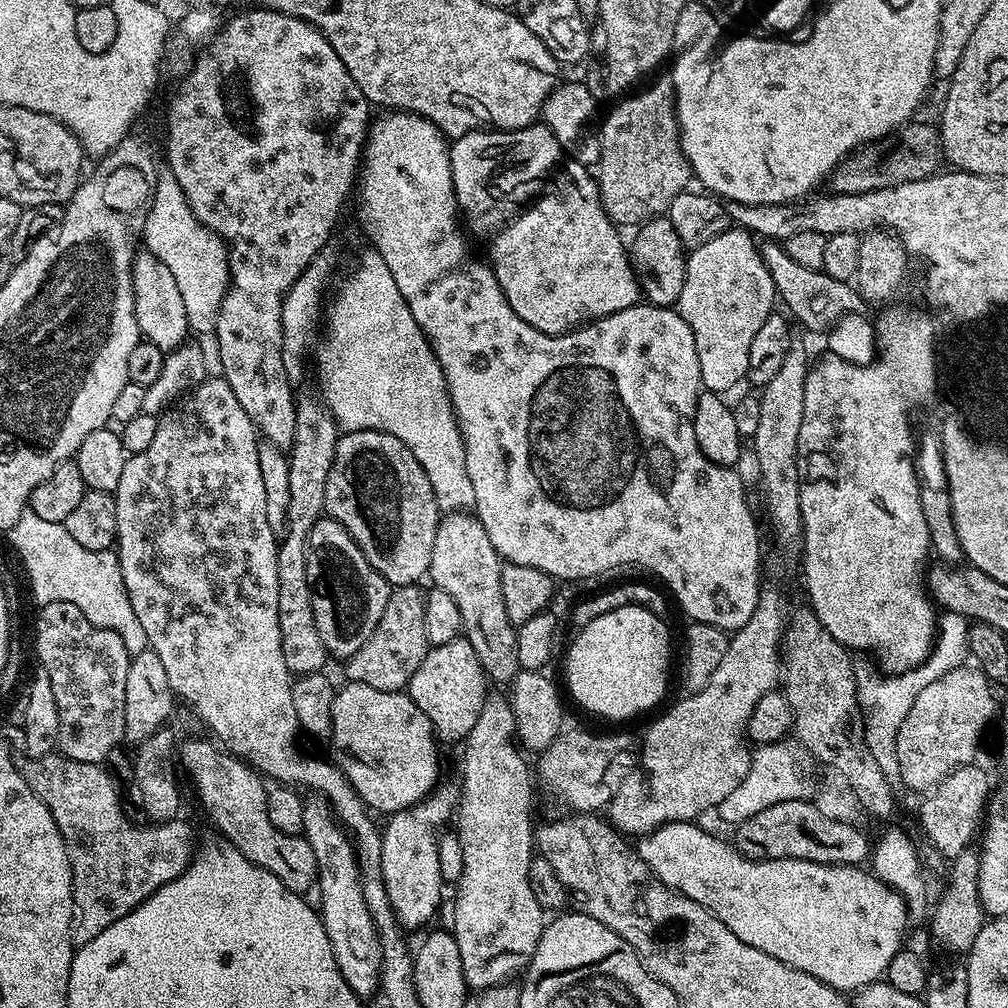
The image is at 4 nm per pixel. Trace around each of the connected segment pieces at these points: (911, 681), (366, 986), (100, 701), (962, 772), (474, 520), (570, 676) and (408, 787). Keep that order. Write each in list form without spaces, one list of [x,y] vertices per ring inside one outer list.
[[[944,612],[937,621],[936,639],[933,641],[930,655],[918,667],[904,672],[883,674],[871,661],[869,663],[864,661],[867,660],[864,658],[853,665],[856,693],[860,712],[863,714],[864,737],[875,761],[885,761],[885,752],[889,753],[895,749],[897,732],[906,720],[907,714],[910,714],[918,695],[938,678],[942,678],[943,674],[948,674],[967,663],[970,656],[969,627],[967,617],[957,612]]]
[[[312,798],[305,803],[302,822],[304,823],[302,835],[310,842],[310,850],[314,850],[322,894],[318,911],[320,921],[324,923],[326,938],[330,938],[334,962],[338,962],[338,970],[342,978],[346,978],[346,986],[350,986],[350,990],[354,990],[357,996],[368,998],[368,995],[372,991],[375,993],[380,986],[382,950],[374,918],[370,918],[370,910],[366,910],[366,898],[362,898],[356,848],[337,820],[332,805],[323,798]]]
[[[50,602],[43,605],[39,611],[40,613],[36,616],[36,656],[40,659],[38,661],[39,667],[44,668],[46,674],[50,674],[50,687],[54,690],[54,702],[58,702],[59,751],[65,756],[74,758],[74,762],[90,762],[91,764],[103,765],[106,754],[110,754],[110,750],[121,747],[124,740],[124,727],[126,726],[126,670],[130,670],[132,657],[128,655],[126,646],[122,646],[122,638],[118,638],[118,634],[114,634],[114,630],[94,626],[94,622],[90,622],[90,618],[86,618],[86,614],[82,614],[82,610],[78,610],[78,606],[74,606],[70,602]]]
[[[975,763],[964,764],[945,776],[920,804],[920,828],[931,847],[940,851],[941,857],[951,858],[962,854],[973,843],[976,822],[981,821],[982,811],[990,796],[988,776]]]
[[[471,511],[449,512],[441,519],[434,538],[434,550],[430,554],[428,576],[435,587],[446,590],[446,594],[450,594],[450,598],[454,598],[454,603],[458,605],[458,614],[462,614],[463,639],[474,646],[474,654],[478,654],[478,662],[482,662],[485,676],[493,685],[511,685],[512,679],[521,671],[516,645],[517,625],[510,622],[510,614],[506,614],[506,602],[502,602],[502,561],[498,550],[494,550],[490,534],[486,534],[482,522]]]
[[[627,604],[579,629],[564,664],[569,694],[586,711],[608,720],[628,720],[654,707],[668,688],[668,663],[672,660],[672,640],[664,623],[650,610]]]
[[[351,682],[345,685],[345,688],[337,687],[332,707],[331,763],[339,768],[350,786],[354,786],[362,802],[377,813],[393,814],[418,803],[433,791],[438,782],[436,774],[440,770],[440,764],[436,761],[438,740],[432,731],[430,718],[426,718],[426,714],[422,714],[422,710],[414,706],[407,691],[374,690],[374,686]]]

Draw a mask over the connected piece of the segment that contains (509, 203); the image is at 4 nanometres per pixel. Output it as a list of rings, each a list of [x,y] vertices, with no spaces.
[[[537,122],[513,132],[468,132],[453,139],[450,170],[463,223],[473,237],[484,240],[488,247],[487,263],[506,294],[506,302],[510,302],[522,322],[530,322],[539,332],[563,336],[593,320],[641,303],[640,282],[632,268],[629,249],[625,241],[620,241],[621,229],[612,223],[602,206],[599,183],[585,165],[566,155],[547,124]]]

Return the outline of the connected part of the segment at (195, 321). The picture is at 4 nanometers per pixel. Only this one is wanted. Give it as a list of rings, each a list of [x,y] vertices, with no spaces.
[[[161,175],[156,182],[156,193],[152,196],[152,207],[144,223],[142,240],[147,251],[159,256],[166,266],[170,266],[170,274],[174,274],[174,282],[178,282],[178,290],[182,294],[182,302],[186,306],[188,326],[193,333],[215,333],[216,319],[224,296],[228,293],[230,283],[230,267],[228,265],[228,246],[219,236],[215,236],[190,210],[182,192],[182,186],[172,175]]]

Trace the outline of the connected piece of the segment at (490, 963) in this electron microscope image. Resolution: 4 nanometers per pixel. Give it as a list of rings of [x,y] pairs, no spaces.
[[[489,694],[484,699],[482,714],[478,714],[478,722],[474,722],[474,730],[470,730],[468,737],[462,741],[462,748],[464,748],[464,784],[462,783],[460,788],[458,811],[454,816],[454,831],[457,838],[462,842],[462,878],[454,888],[456,901],[452,904],[450,931],[452,937],[458,942],[458,954],[462,954],[464,981],[467,982],[469,989],[479,990],[493,988],[495,984],[511,981],[515,977],[512,976],[515,972],[520,974],[527,969],[528,963],[532,960],[534,950],[540,941],[540,936],[544,932],[546,909],[540,905],[538,898],[534,898],[534,890],[530,886],[530,866],[534,859],[534,823],[532,824],[532,780],[534,784],[534,776],[530,771],[530,764],[524,761],[525,753],[517,741],[514,710],[512,709],[512,701],[507,695],[496,696],[496,694]]]

